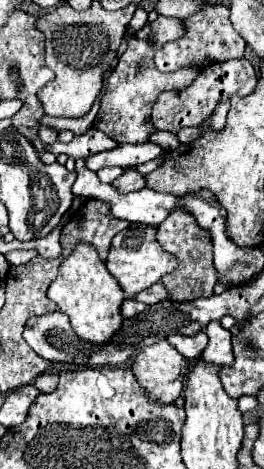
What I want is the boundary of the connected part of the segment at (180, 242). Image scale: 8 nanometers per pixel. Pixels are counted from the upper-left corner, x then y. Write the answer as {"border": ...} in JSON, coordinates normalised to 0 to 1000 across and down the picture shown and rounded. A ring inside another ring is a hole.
{"border":[[[652,450],[652,458],[598,484],[598,514],[621,535],[652,539],[674,557],[674,574],[614,591],[614,608],[644,620],[644,642],[735,642],[750,633],[795,633],[811,625],[811,608],[826,603],[826,582],[803,561],[803,514],[788,493],[758,488],[720,454]]]}

